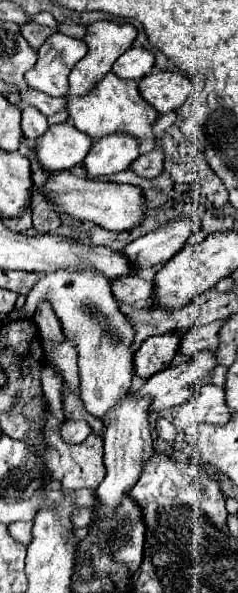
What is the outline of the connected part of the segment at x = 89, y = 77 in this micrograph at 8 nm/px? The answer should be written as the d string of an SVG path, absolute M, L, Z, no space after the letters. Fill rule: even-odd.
M95 21L95 23L87 25L87 33L83 37L83 43L89 47L89 51L79 63L75 63L75 67L69 73L69 95L79 97L79 95L85 95L87 89L91 91L95 81L99 81L105 73L111 71L111 65L115 63L115 59L133 45L135 37L137 37L137 29L129 23L119 25L113 21Z

